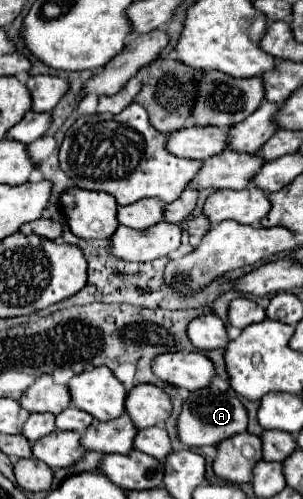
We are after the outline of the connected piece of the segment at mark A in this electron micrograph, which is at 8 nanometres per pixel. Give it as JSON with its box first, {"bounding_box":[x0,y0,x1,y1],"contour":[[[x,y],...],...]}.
{"bounding_box":[177,387,247,447],"contour":[[[209,387],[193,391],[185,397],[181,413],[177,417],[177,435],[181,443],[185,443],[187,447],[217,445],[227,437],[243,433],[245,429],[247,429],[247,411],[233,391],[215,393]]]}

